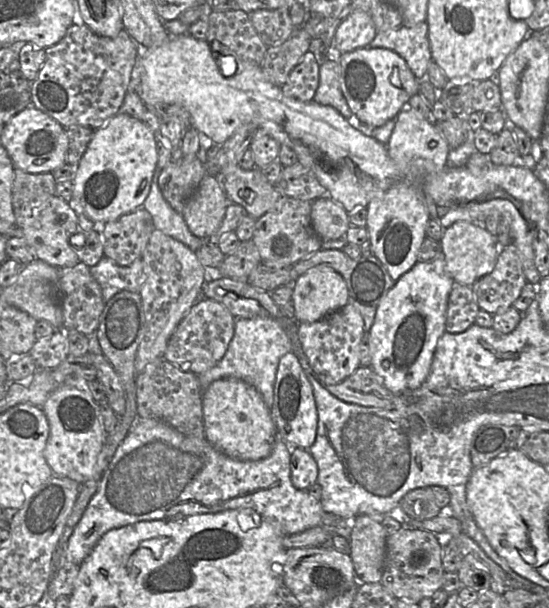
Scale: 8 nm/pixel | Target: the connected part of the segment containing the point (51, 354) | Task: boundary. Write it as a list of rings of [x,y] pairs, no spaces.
[[[64,329],[37,339],[29,354],[38,368],[54,369],[69,356],[69,341]]]

